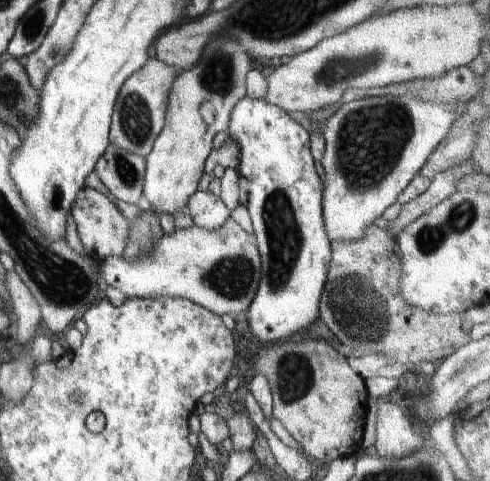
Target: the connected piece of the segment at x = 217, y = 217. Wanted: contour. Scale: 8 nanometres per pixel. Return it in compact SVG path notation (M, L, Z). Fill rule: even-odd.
M196 191L189 198L188 212L194 224L204 230L218 230L230 218L230 210L222 199L209 191Z

